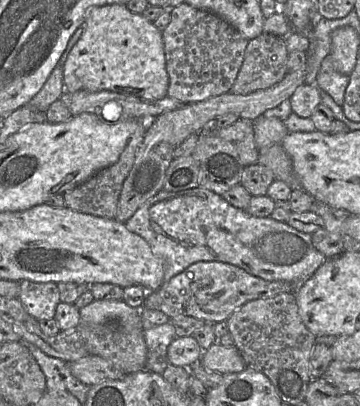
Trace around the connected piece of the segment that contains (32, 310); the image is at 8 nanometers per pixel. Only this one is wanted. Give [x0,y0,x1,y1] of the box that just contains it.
[18,282,60,320]

